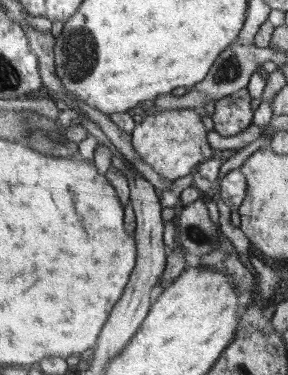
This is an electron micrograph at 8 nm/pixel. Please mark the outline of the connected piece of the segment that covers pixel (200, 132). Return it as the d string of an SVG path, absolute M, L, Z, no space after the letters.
M192 109L160 110L152 114L131 132L136 154L144 164L152 166L154 172L174 183L177 178L190 174L202 160L210 160L212 148L206 142L206 128L200 118Z

